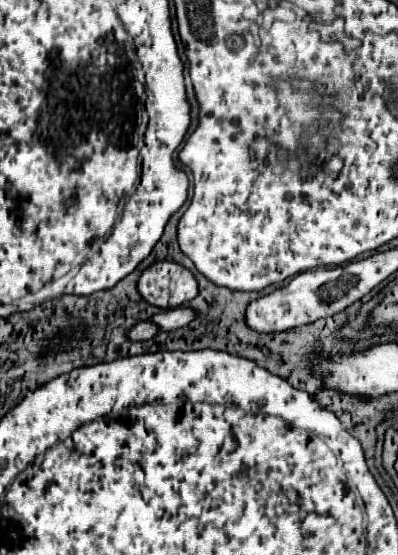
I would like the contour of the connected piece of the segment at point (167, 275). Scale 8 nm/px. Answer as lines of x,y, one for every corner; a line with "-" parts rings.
158,261
142,273
138,291
146,303
172,309
192,301
198,295
198,281
182,265
172,261

